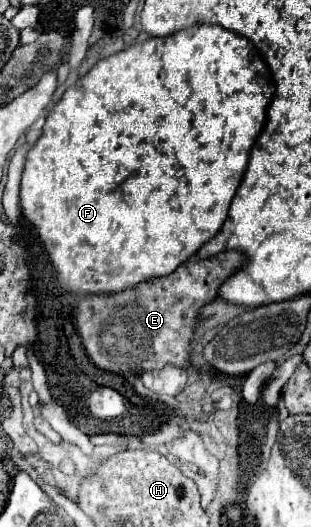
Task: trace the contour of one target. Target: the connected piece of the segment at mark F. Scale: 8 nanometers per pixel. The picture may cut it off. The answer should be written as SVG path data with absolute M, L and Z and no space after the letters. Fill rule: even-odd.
M194 25L168 37L150 37L142 43L134 43L128 49L98 61L80 81L70 85L62 99L48 111L42 137L28 151L20 183L22 213L44 241L58 273L60 287L72 293L114 293L130 289L150 277L164 277L198 253L198 249L220 231L228 217L230 201L246 173L250 149L266 123L272 95L274 77L256 47L246 37L218 25Z

